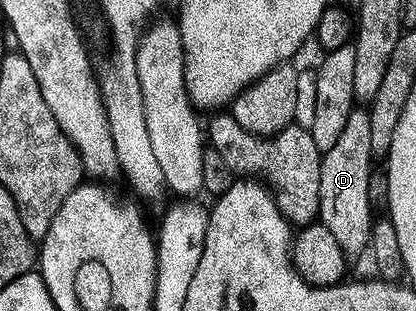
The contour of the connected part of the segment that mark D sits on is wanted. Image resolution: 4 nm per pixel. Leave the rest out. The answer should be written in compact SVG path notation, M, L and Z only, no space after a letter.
M356 109L349 113L349 121L345 121L345 129L341 129L341 137L337 137L337 142L333 145L333 149L322 152L323 160L321 161L321 197L319 198L319 214L318 222L325 225L325 229L329 229L329 233L333 233L333 237L337 237L337 245L341 245L341 249L349 257L355 257L368 250L371 241L371 224L373 222L373 212L369 205L369 177L373 170L373 152L371 150L371 142L369 141L369 110Z

